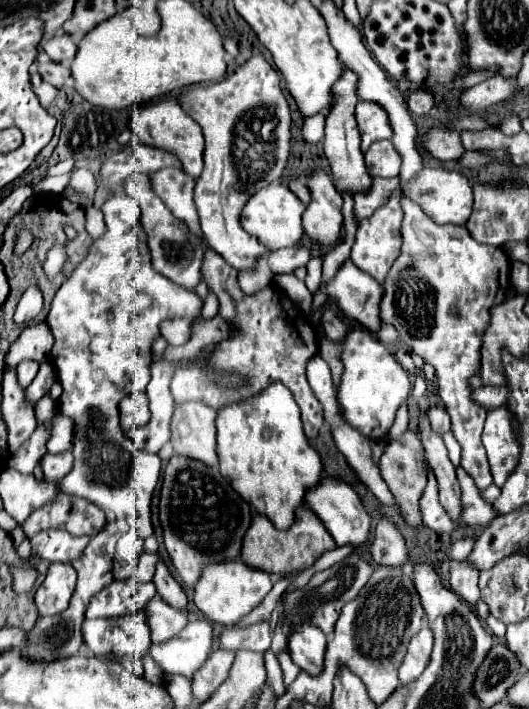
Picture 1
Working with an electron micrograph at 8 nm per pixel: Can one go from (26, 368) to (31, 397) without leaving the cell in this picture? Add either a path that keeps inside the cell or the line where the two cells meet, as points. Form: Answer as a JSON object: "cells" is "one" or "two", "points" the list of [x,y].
{"cells":"two","points":[[26,390],[30,386],[30,383],[32,383],[32,381],[34,380],[34,377],[36,377],[36,375],[38,374],[39,364]]}

